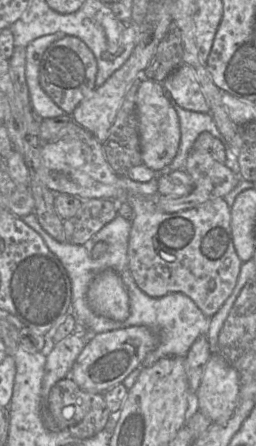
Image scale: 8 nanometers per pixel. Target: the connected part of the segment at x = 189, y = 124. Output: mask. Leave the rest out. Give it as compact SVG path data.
M165 91L165 94L178 115L181 135L177 154L165 171L177 171L184 169L187 157L193 150L193 145L201 133L208 132L214 138L222 141L225 141L225 139L218 130L210 113L184 109L176 104L168 92Z

